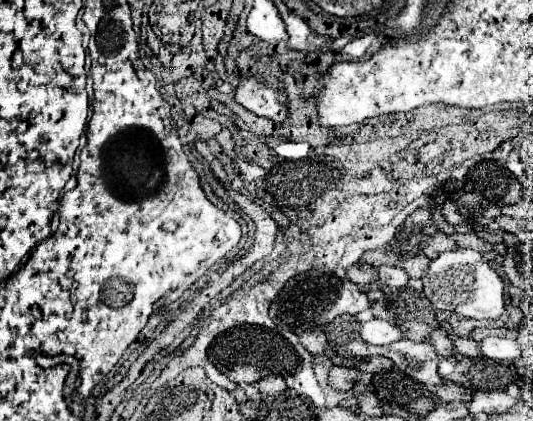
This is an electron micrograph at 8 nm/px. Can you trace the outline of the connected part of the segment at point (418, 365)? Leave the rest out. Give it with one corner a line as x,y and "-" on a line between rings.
403,338
389,346
381,346
379,354
391,358
399,370
403,370
405,374
423,384
429,386
445,384
445,380
437,372
437,352
429,342
413,342

